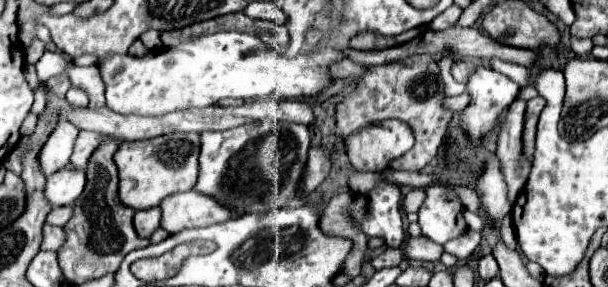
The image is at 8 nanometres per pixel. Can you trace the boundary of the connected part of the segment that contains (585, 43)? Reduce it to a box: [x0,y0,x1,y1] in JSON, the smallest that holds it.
[570,37,592,55]

